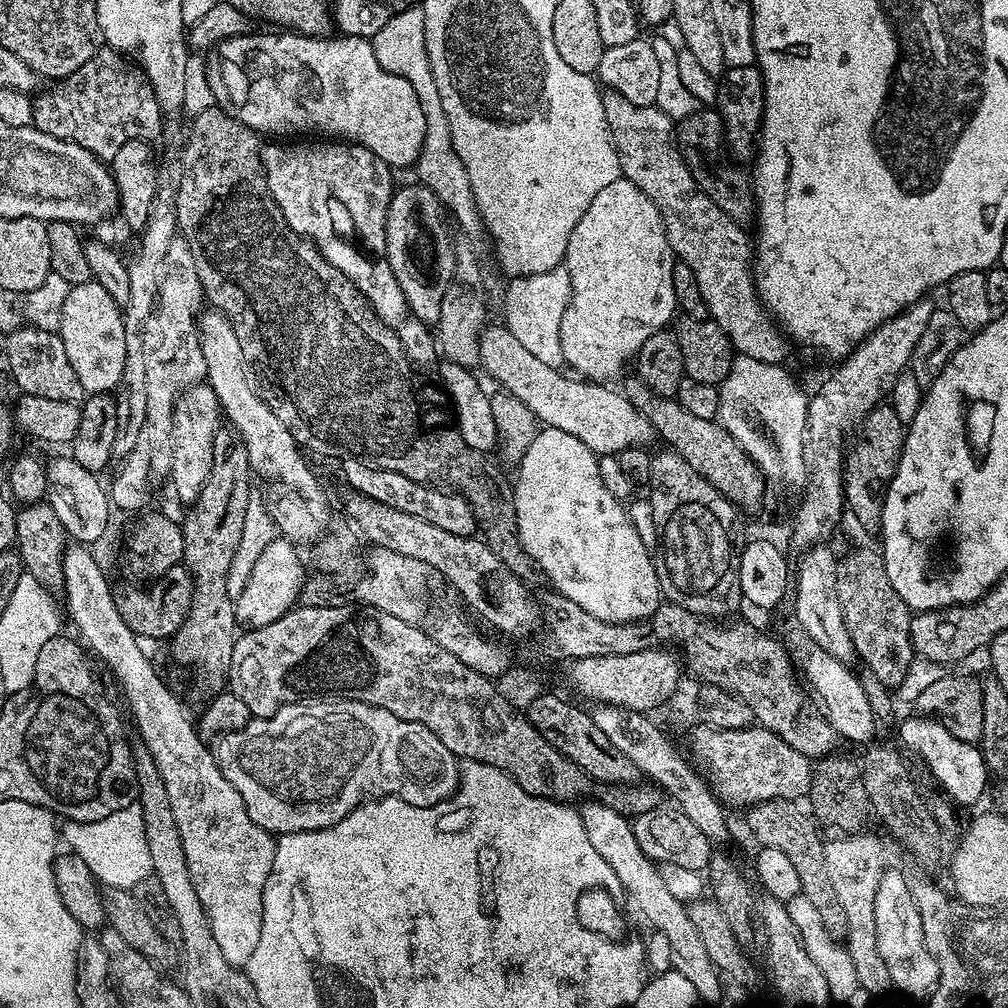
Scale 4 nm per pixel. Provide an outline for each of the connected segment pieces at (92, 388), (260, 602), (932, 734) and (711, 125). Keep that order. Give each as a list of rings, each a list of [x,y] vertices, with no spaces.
[[[90,279],[81,284],[69,287],[66,300],[62,302],[62,314],[58,334],[62,338],[62,346],[66,346],[66,358],[70,358],[70,366],[74,366],[74,374],[78,374],[78,382],[82,382],[85,393],[111,393],[122,378],[122,365],[126,363],[126,334],[124,333],[124,314],[121,305],[97,280]]]
[[[283,538],[272,539],[262,550],[244,590],[235,597],[233,608],[236,621],[246,628],[261,628],[276,621],[291,609],[299,599],[304,573],[297,547]]]
[[[911,714],[900,724],[900,740],[912,752],[917,752],[924,759],[926,767],[932,771],[932,776],[944,787],[944,792],[952,800],[960,804],[976,804],[980,795],[988,788],[990,769],[984,761],[983,751],[976,744],[967,744],[959,740],[942,726],[926,716]]]
[[[709,107],[710,109],[703,108],[690,113],[688,117],[675,125],[674,143],[679,148],[686,166],[692,172],[692,176],[698,182],[700,189],[719,208],[726,210],[726,214],[730,214],[730,218],[734,218],[742,226],[747,225],[747,220],[749,223],[753,219],[756,210],[756,198],[752,194],[752,182],[749,173],[743,172],[740,169],[743,167],[739,163],[733,162],[726,155],[724,123],[719,111],[713,110],[711,107]]]

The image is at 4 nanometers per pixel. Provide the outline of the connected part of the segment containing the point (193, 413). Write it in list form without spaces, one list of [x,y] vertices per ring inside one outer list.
[[[206,382],[192,384],[181,392],[172,415],[172,457],[168,464],[172,467],[172,488],[176,491],[178,499],[184,503],[184,506],[190,506],[198,498],[206,478],[210,478],[210,466],[214,466],[214,434],[222,426],[222,409],[214,390]]]

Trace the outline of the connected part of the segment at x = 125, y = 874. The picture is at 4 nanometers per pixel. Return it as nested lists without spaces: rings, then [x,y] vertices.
[[[135,800],[130,806],[116,810],[114,814],[94,823],[74,822],[65,832],[63,829],[62,840],[63,843],[65,840],[65,845],[76,856],[90,866],[97,881],[105,887],[131,890],[142,878],[152,873],[150,846],[146,843],[146,830],[139,801]]]

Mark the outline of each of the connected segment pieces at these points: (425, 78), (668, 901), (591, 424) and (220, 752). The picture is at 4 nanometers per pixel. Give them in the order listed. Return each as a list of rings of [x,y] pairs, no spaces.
[[[423,7],[407,8],[394,14],[394,18],[390,18],[390,22],[386,22],[386,26],[382,26],[370,39],[374,58],[378,58],[382,70],[406,78],[406,82],[414,86],[414,94],[418,94],[418,102],[426,120],[426,138],[420,157],[416,159],[414,165],[414,172],[420,175],[417,176],[419,183],[429,188],[447,211],[449,208],[456,215],[457,224],[465,232],[461,233],[469,241],[476,242],[479,236],[485,235],[484,220],[480,217],[480,211],[474,202],[466,166],[462,158],[458,158],[458,154],[452,149],[450,122],[446,118],[446,110],[442,110],[442,98],[438,98],[438,86],[434,82],[430,60],[426,54]]]
[[[602,800],[590,801],[579,805],[578,811],[582,818],[583,828],[587,838],[593,843],[594,850],[605,858],[607,864],[614,870],[620,882],[621,889],[632,896],[641,914],[658,932],[665,934],[671,947],[671,969],[682,974],[693,983],[696,993],[703,1003],[719,1003],[722,999],[723,979],[706,953],[706,946],[690,919],[687,905],[675,898],[666,886],[665,875],[659,870],[655,861],[649,859],[638,846],[637,836],[634,835],[631,821],[614,810]]]
[[[504,325],[485,327],[479,333],[481,369],[485,368],[509,395],[526,405],[545,427],[563,430],[578,438],[597,456],[616,455],[624,449],[650,444],[655,430],[649,420],[623,396],[607,385],[569,376],[539,361]]]
[[[312,698],[307,702],[297,702],[295,704],[286,704],[279,708],[272,716],[263,718],[253,718],[249,720],[248,725],[237,732],[228,732],[219,737],[214,744],[214,755],[218,770],[242,794],[242,802],[246,806],[246,814],[262,830],[273,834],[283,834],[285,832],[317,832],[323,828],[334,826],[346,818],[358,805],[371,801],[373,798],[395,798],[397,801],[413,804],[419,808],[429,808],[435,804],[444,804],[456,792],[456,786],[460,783],[460,769],[458,767],[458,758],[450,750],[438,742],[438,738],[426,726],[418,722],[410,722],[390,714],[390,710],[382,710],[378,706],[363,704],[357,700],[347,698]]]

